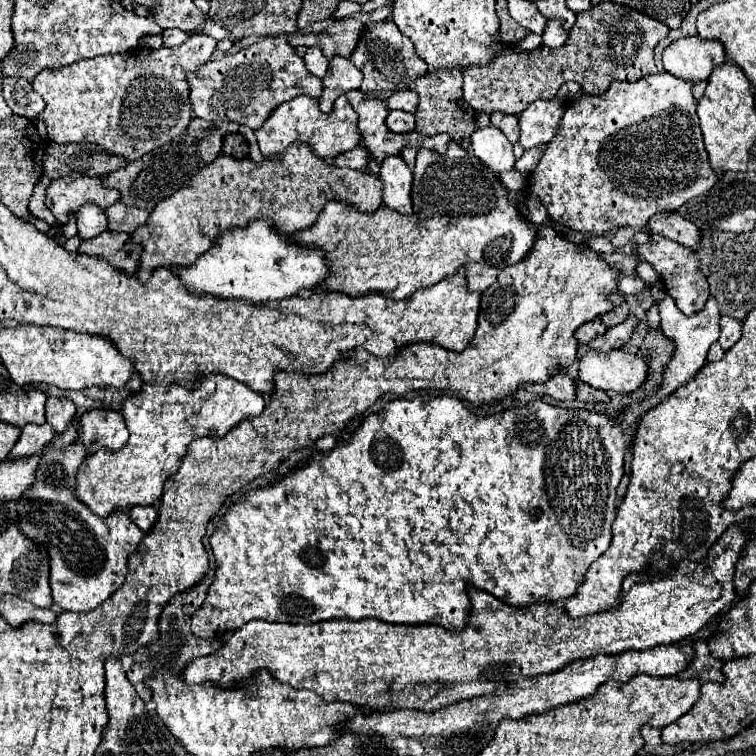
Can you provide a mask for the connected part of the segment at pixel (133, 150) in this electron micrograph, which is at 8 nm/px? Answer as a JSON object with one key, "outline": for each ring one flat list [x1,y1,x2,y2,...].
{"outline":[[191,34,189,40,181,46,159,48,159,50,131,50,119,56,97,56,89,60,79,60,63,68,47,68,39,72,33,80,35,92,45,100,45,110,39,118,47,126,51,142,69,144,69,142,93,142,103,150,123,156,127,160,137,160,147,152,167,144,179,134,185,134,185,128,191,120,191,102,185,74,195,70,199,64,205,64,215,52,217,40,207,34]]}

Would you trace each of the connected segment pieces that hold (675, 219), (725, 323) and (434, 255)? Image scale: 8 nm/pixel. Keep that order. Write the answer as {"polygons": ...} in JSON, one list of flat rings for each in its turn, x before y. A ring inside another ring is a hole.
{"polygons":[[[659,212,647,222,647,226,651,234,655,232,661,236,667,236,669,240,675,240,691,250,699,250,701,246,697,226,685,220,683,216,679,216,679,212]],[[721,316,721,336,719,344,723,350,729,350,741,338,741,322,731,316]],[[449,142,445,156,427,148,417,152,411,190,413,214,399,214,387,208,385,204,379,206,375,212,365,214,359,212,359,208,355,208,353,204,331,200,325,204,317,222,311,228,293,234,291,240,301,242,305,246,317,246,327,254,327,258,331,260,333,274,325,286,335,292,347,292,351,296,381,292,387,298,401,300,411,296,415,290,429,288,441,282,461,266,465,266,469,288,483,292,497,280,503,268,523,260,523,256,527,256,531,244,535,242,537,226,529,218,521,216,517,206,509,202,507,196,509,190,501,184,499,176,493,170,481,164,471,150,465,150,459,144],[425,206,435,208,437,212,427,212]]]}

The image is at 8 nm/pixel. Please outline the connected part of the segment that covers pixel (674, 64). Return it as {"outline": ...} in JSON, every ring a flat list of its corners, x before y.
{"outline":[[683,36,683,38,677,38,675,42,671,42,665,50,663,50,663,66,669,74,673,76,679,76,683,80,691,80,691,82,697,82,697,80,707,80,709,74,713,72,715,66,719,66,721,62,725,60,725,50,723,50,723,44,719,40,705,40,701,36]]}

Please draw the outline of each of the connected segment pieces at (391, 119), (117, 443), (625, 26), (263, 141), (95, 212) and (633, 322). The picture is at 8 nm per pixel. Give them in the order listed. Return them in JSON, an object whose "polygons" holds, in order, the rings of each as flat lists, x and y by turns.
{"polygons":[[[391,110,385,124,391,132,405,134,405,132,415,130,415,116,409,114,409,112,403,112,403,110]],[[93,408,81,416,81,442,89,448,89,452,97,452,103,446,119,450,127,438,129,432,121,412]],[[599,2,591,10,577,14,563,48,539,48,539,60,537,50,531,50,529,54,503,50,483,68,467,68,463,74,463,98,477,112,491,114,501,110,519,116,527,104,539,98,555,98,561,84,569,80,581,84,587,94,599,94,615,80,635,82,641,76,655,74,653,48,667,36,667,32,667,24,643,12,613,2]],[[297,96,289,102,283,102,279,108,275,108,275,112,271,112,267,122,259,130,255,130,255,136,257,136,257,142,259,142,261,154,265,158,281,154,293,142,311,144,315,154,321,156,321,158,335,158,343,152,353,150,361,142,361,132,357,128,357,120,359,120,357,112,353,110,347,96,339,96,329,114,319,110,319,104,317,104,315,98]],[[93,202,83,204,83,208,79,208,77,216,77,234,81,238,91,238,97,236,99,232,107,230,107,216,103,210,99,210,99,206,95,206]],[[629,316,625,322,609,328,603,336,595,338,589,346,595,348,595,350,601,350,601,352,607,352,607,350,613,350,613,348,623,348,629,342,631,334,637,330,637,326,639,326,639,318]]]}

